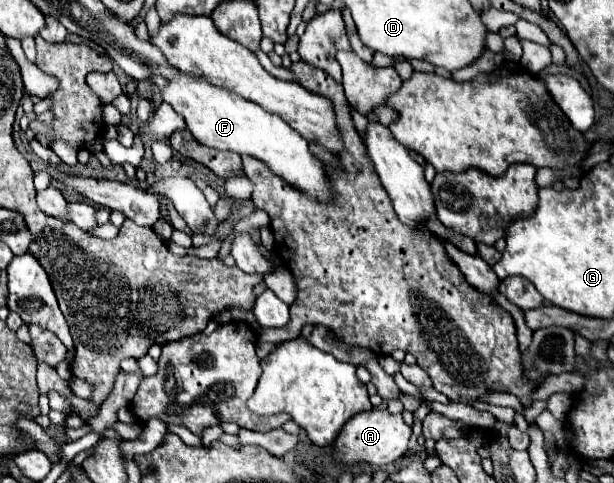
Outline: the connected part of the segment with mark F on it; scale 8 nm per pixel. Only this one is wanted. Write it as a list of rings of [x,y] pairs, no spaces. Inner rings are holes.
[[[179,72],[167,86],[161,90],[163,100],[173,106],[177,114],[185,118],[187,130],[201,142],[203,146],[217,150],[231,150],[237,154],[249,154],[269,166],[273,174],[283,178],[293,188],[301,190],[309,198],[315,200],[333,200],[333,188],[323,164],[311,156],[309,142],[297,134],[289,124],[285,124],[275,114],[269,114],[259,104],[249,102],[225,88],[211,86],[203,78],[195,78],[191,74]]]

